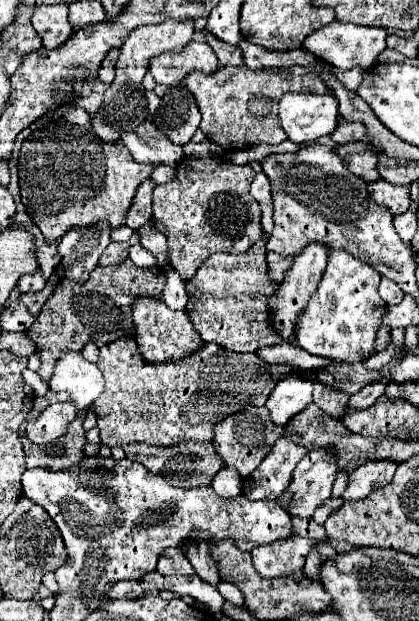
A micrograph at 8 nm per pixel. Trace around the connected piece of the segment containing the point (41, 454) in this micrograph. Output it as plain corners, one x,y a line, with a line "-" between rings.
81,412
69,426
67,434
57,438
53,444
45,444
45,446
37,446
33,444
31,440
27,438
25,423
27,423
32,417
28,417
28,420
22,422
20,426
20,439
23,446
23,452
25,452
25,464
27,468
45,468
49,472
63,472
63,470
69,470
71,466
79,464
81,458
83,458
83,444
85,444
85,432
83,432
83,420
85,420
87,412

